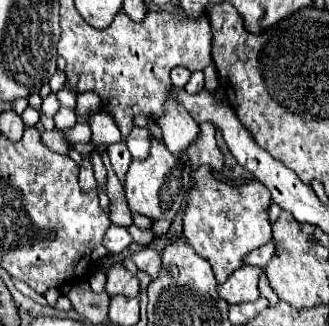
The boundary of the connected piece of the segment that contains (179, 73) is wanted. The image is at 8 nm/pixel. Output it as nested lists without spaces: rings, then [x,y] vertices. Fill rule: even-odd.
[[[175,67],[175,69],[171,71],[171,83],[173,83],[175,87],[185,87],[189,77],[191,77],[191,71],[189,71],[189,69],[183,69],[183,67]]]

